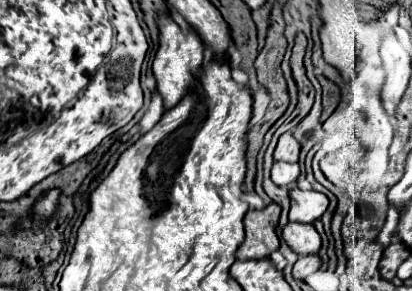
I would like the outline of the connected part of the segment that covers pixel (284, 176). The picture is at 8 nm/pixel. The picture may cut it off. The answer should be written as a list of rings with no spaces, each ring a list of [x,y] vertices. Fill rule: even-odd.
[[[274,163],[272,165],[272,181],[280,187],[290,187],[296,183],[296,179],[300,177],[300,167],[294,163]]]

